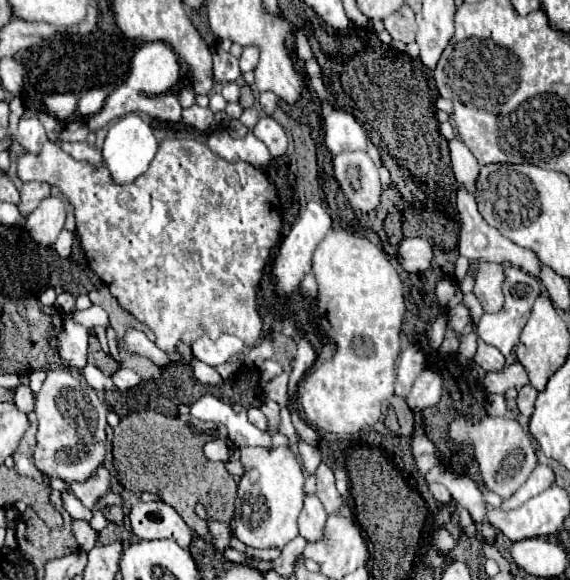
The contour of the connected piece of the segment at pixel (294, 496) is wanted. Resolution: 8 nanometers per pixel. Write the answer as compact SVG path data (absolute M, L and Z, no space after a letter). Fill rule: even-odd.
M243 447L241 449L241 463L245 465L245 475L239 481L237 501L235 501L235 531L237 539L245 543L251 551L257 549L283 549L291 539L299 535L297 531L297 517L303 507L303 469L299 465L299 459L289 447L279 447L273 451L267 451L265 447Z

